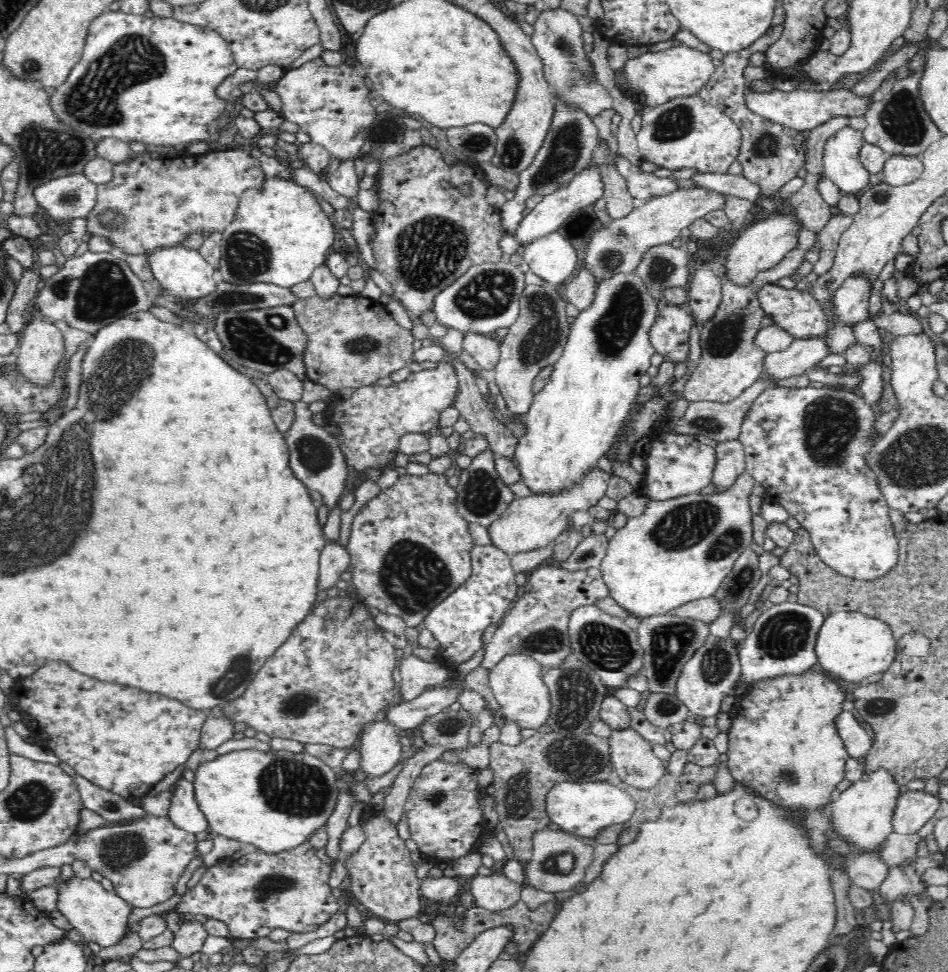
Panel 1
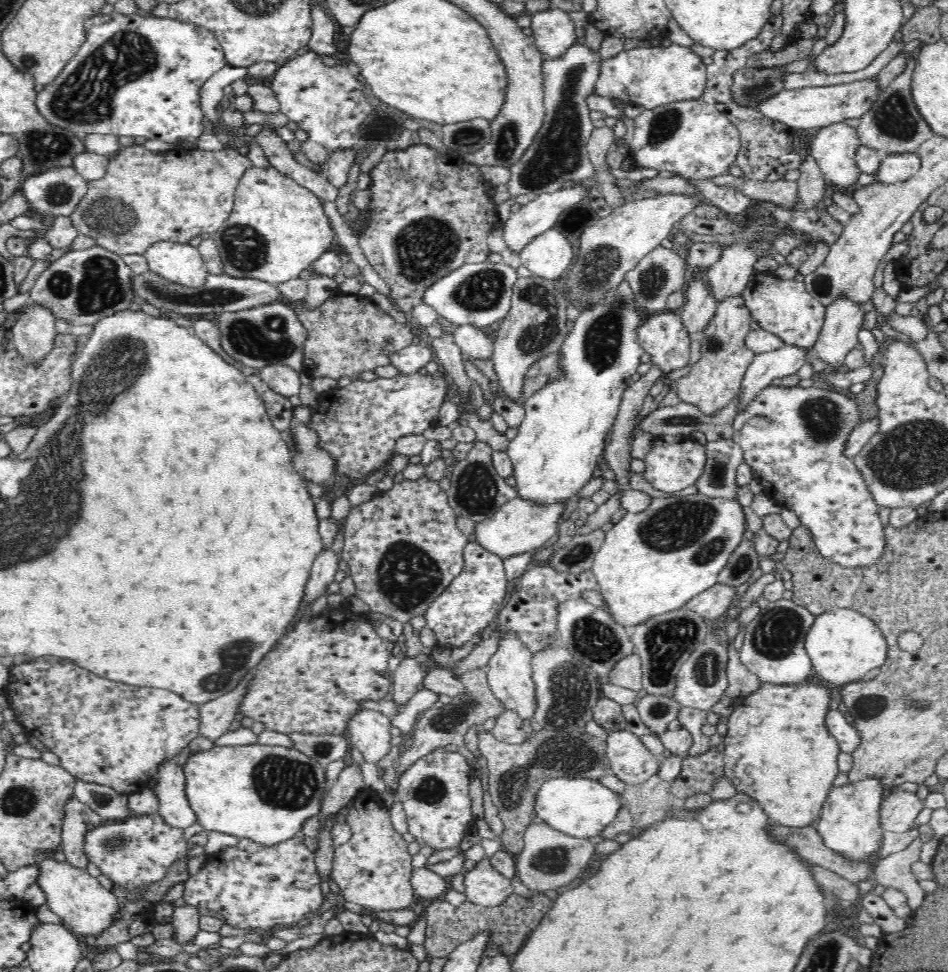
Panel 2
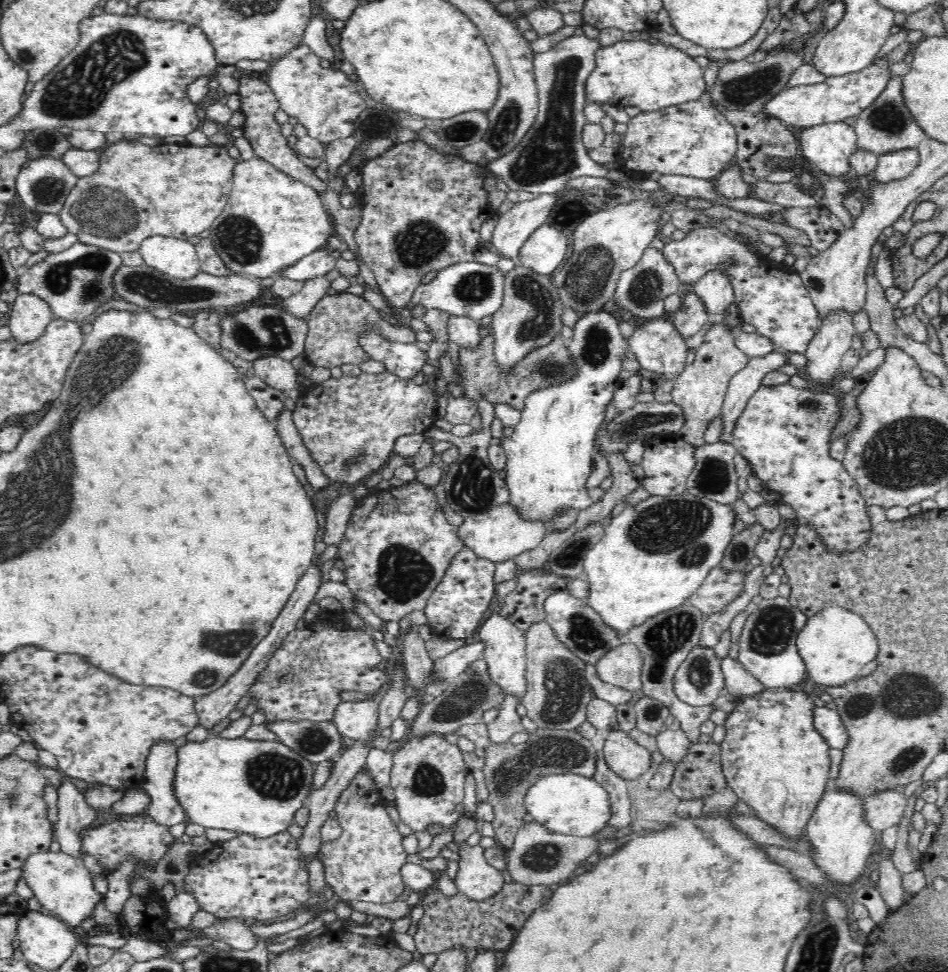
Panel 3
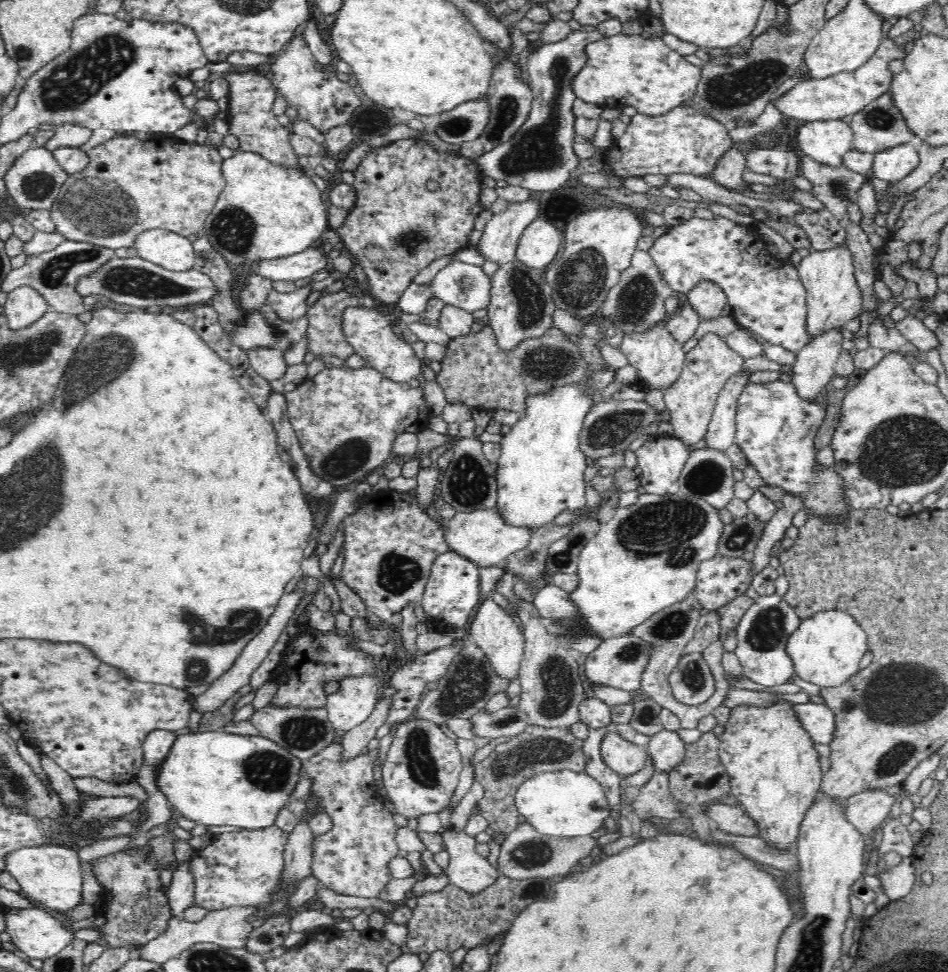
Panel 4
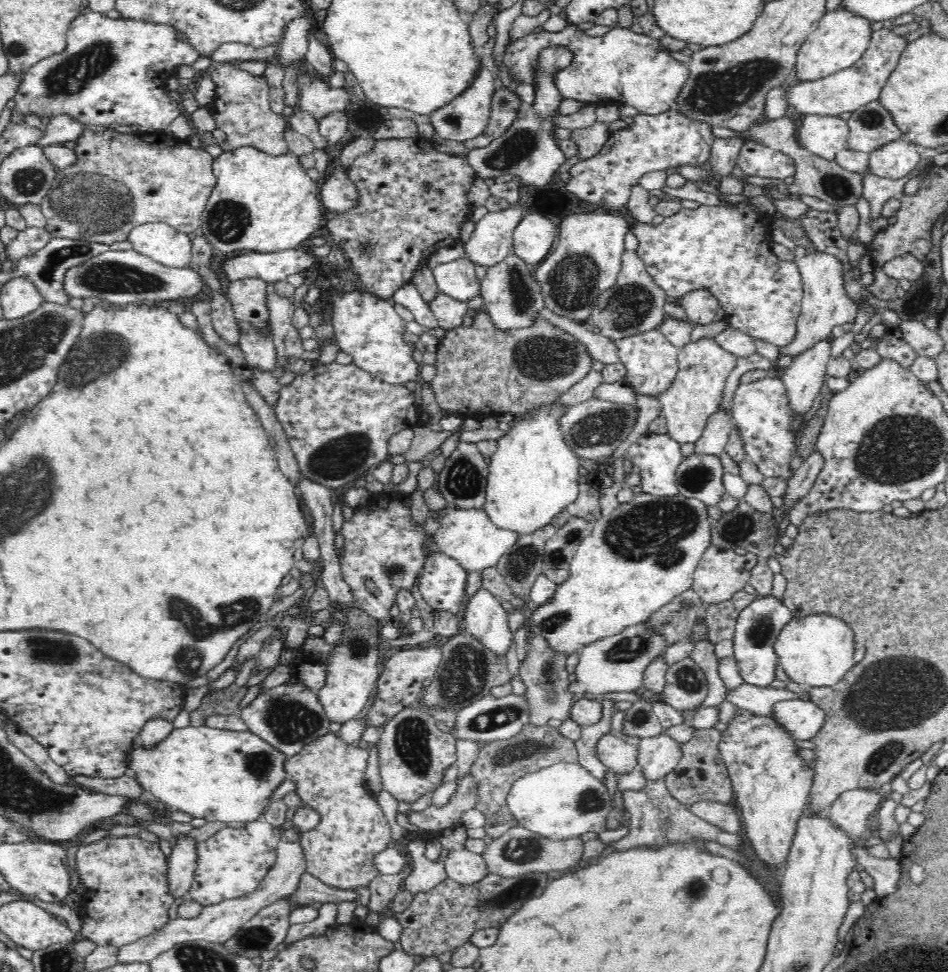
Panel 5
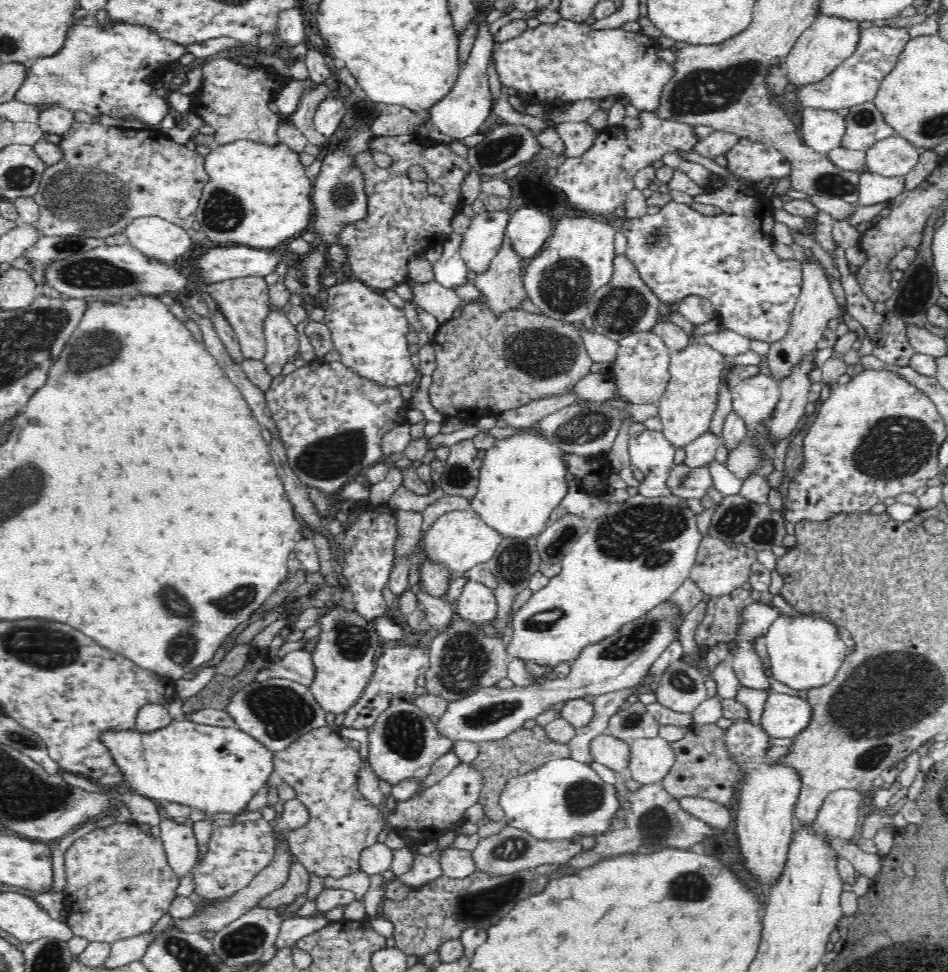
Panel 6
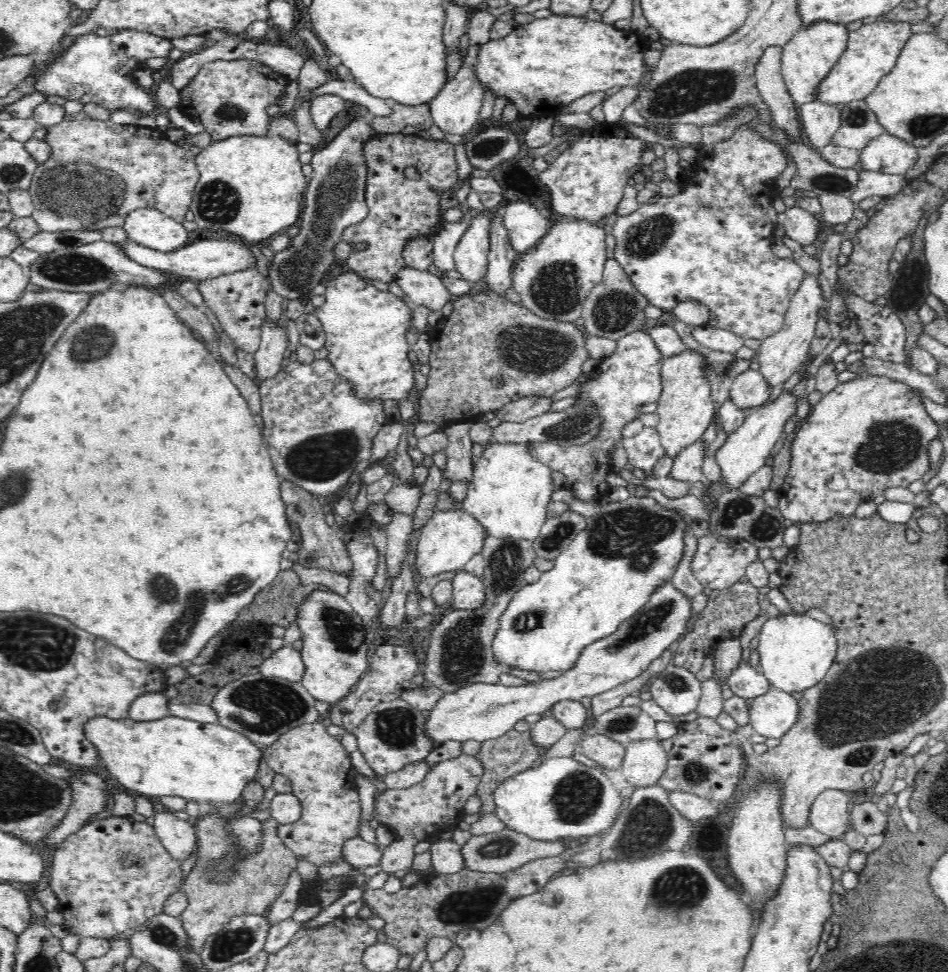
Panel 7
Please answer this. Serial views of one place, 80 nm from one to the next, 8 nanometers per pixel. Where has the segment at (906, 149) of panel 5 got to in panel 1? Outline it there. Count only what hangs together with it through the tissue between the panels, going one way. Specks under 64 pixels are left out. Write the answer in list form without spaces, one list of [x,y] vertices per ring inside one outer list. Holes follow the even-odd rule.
[[[889,155],[880,175],[884,176],[884,183],[901,186],[920,178],[922,171],[923,162],[917,155]]]

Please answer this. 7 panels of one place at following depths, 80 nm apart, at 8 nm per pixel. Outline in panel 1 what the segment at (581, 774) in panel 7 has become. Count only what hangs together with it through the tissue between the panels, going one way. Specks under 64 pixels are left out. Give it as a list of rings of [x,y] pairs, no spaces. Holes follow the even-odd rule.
[[[560,781],[544,796],[546,816],[555,828],[569,832],[583,840],[594,842],[603,828],[611,830],[615,824],[630,820],[636,802],[622,788],[606,781]]]

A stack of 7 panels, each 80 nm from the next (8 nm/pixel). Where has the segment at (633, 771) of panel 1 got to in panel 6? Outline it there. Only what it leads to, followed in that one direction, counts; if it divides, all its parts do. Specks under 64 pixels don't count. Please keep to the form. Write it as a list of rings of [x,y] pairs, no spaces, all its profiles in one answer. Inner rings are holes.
[[[600,735],[590,740],[588,750],[592,762],[600,762],[614,773],[625,772],[629,759],[628,743],[609,735]]]

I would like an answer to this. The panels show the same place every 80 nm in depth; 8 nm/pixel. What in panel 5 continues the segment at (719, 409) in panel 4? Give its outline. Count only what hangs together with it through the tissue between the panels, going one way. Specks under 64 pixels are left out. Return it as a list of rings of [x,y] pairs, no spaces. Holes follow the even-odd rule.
[[[719,409],[710,416],[700,438],[694,442],[695,456],[719,456],[725,450],[729,426],[732,424],[730,413]]]

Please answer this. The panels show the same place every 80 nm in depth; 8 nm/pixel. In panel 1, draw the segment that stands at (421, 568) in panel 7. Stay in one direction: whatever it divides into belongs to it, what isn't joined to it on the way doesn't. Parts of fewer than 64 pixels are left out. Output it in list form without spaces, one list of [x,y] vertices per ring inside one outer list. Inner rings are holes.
[[[598,467],[594,471],[584,476],[580,484],[558,496],[550,495],[530,495],[524,498],[515,497],[512,499],[504,512],[486,527],[489,544],[497,548],[506,555],[514,555],[520,552],[528,552],[547,544],[555,542],[556,538],[562,534],[571,518],[571,514],[576,510],[587,510],[592,505],[597,505],[597,498],[606,493],[610,474],[600,470]]]

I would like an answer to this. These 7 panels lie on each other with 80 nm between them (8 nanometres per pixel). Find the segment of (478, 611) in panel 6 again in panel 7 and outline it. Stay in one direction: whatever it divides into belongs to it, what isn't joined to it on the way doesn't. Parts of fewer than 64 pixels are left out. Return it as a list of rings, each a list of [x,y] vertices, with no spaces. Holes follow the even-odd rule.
[[[456,569],[452,576],[453,607],[474,610],[483,607],[484,589],[480,578],[466,569]]]

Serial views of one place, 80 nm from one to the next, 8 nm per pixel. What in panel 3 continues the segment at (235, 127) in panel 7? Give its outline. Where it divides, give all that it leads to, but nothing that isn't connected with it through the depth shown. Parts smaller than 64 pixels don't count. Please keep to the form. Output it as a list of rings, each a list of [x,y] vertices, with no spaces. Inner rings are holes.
[[[240,76],[238,78],[237,94],[240,96],[239,112],[243,116],[243,124],[240,126],[242,128],[242,136],[249,142],[254,154],[266,159],[282,172],[288,173],[290,177],[304,181],[305,184],[308,184],[322,195],[328,186],[314,174],[314,169],[300,161],[297,152],[290,148],[288,138],[280,131],[280,125],[278,125],[274,117],[274,114],[280,108],[279,100],[270,85],[263,78]]]

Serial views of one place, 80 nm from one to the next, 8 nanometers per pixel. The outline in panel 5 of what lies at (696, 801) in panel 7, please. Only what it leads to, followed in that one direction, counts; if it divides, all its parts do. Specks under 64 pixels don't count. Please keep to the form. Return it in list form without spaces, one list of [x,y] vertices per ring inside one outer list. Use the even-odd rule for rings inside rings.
[[[700,801],[686,806],[687,810],[703,818],[706,822],[720,827],[732,834],[743,832],[741,818],[736,814],[733,804],[723,804],[717,801]]]

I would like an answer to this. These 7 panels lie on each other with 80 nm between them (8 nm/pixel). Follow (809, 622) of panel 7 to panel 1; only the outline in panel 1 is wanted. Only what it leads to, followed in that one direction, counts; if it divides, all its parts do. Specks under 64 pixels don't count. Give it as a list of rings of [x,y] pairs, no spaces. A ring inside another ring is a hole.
[[[836,611],[822,619],[813,644],[816,668],[826,677],[861,683],[871,675],[884,672],[894,660],[896,640],[880,620],[856,611]]]

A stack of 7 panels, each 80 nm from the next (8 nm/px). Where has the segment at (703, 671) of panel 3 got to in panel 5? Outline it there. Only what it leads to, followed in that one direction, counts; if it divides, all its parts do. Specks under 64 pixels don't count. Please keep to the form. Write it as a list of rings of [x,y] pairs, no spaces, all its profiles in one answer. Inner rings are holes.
[[[690,657],[668,667],[664,683],[659,696],[662,703],[681,713],[696,710],[708,694],[707,678]]]

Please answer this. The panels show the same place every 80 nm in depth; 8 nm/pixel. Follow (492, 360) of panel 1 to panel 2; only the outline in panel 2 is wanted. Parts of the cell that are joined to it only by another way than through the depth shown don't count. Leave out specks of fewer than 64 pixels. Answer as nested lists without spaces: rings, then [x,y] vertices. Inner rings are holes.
[[[458,324],[453,329],[453,341],[472,357],[492,357],[493,343],[487,331],[476,328],[472,324]]]

